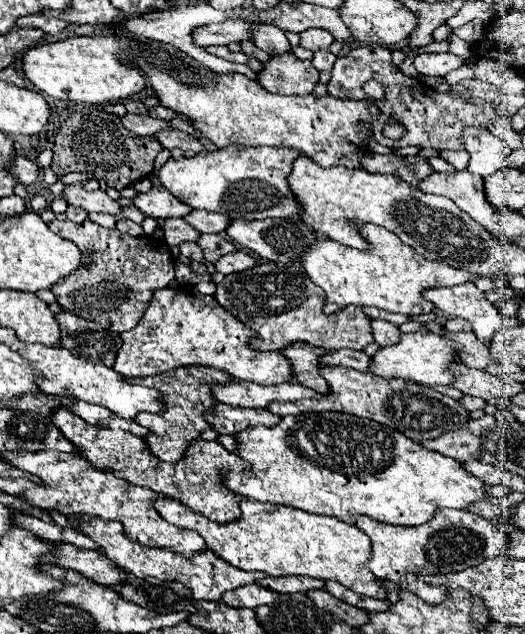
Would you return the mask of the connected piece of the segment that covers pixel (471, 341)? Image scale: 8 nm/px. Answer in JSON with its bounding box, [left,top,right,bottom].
[446,332,492,370]

